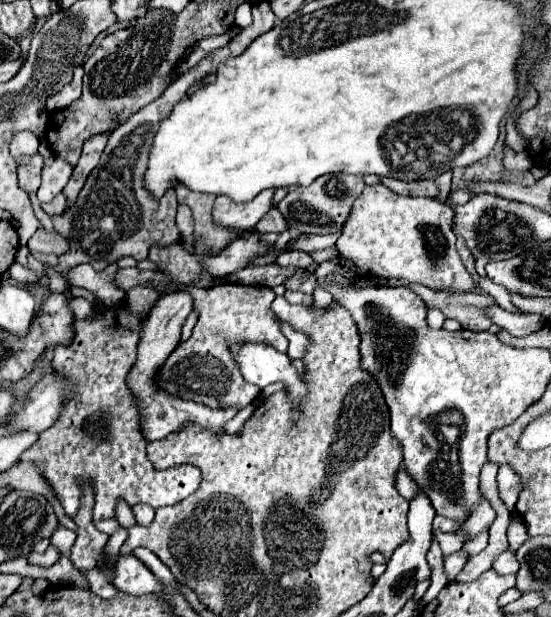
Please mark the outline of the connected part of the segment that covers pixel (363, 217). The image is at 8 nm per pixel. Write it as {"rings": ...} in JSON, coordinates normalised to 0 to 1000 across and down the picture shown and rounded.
{"rings":[[[695,298],[662,301],[612,389],[612,405],[673,447],[735,451],[779,467],[855,473],[862,460],[826,405],[829,386],[819,373],[819,353],[822,340],[786,321],[728,318]]]}

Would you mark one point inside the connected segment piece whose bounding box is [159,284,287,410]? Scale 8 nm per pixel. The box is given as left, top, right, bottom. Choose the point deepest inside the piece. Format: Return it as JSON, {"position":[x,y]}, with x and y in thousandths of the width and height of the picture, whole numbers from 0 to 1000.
{"position":[367,598]}

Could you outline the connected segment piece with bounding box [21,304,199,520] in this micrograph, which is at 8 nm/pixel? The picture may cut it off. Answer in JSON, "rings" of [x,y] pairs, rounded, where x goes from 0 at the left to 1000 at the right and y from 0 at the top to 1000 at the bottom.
{"rings":[[[216,493],[212,499],[172,506],[169,519],[140,519],[132,558],[100,564],[96,603],[132,619],[132,639],[118,652],[96,690],[71,703],[67,716],[38,736],[38,746],[53,746],[74,755],[74,765],[93,781],[100,804],[111,810],[122,836],[136,836],[143,827],[143,788],[136,781],[140,771],[172,775],[169,843],[209,840],[212,807],[227,807],[234,820],[256,814],[289,823],[321,817],[339,807],[339,801],[358,794],[358,759],[325,755],[292,765],[274,755],[263,736],[263,713],[249,681],[249,658],[227,622],[234,596],[241,596],[249,583],[245,577],[256,525],[256,515],[238,512],[230,499]]]}

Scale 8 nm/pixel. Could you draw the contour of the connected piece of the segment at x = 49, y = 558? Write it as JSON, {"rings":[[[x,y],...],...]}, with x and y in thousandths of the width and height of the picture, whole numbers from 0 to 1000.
{"rings":[[[94,883],[85,888],[85,893],[78,900],[67,895],[53,896],[53,911],[60,911],[60,916],[69,917],[94,917],[105,909],[105,904],[107,896]]]}

